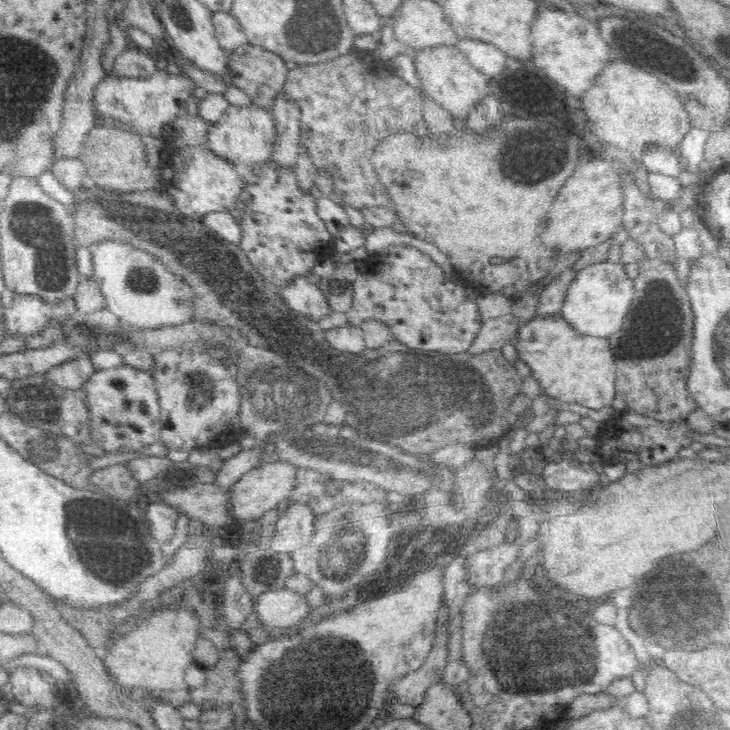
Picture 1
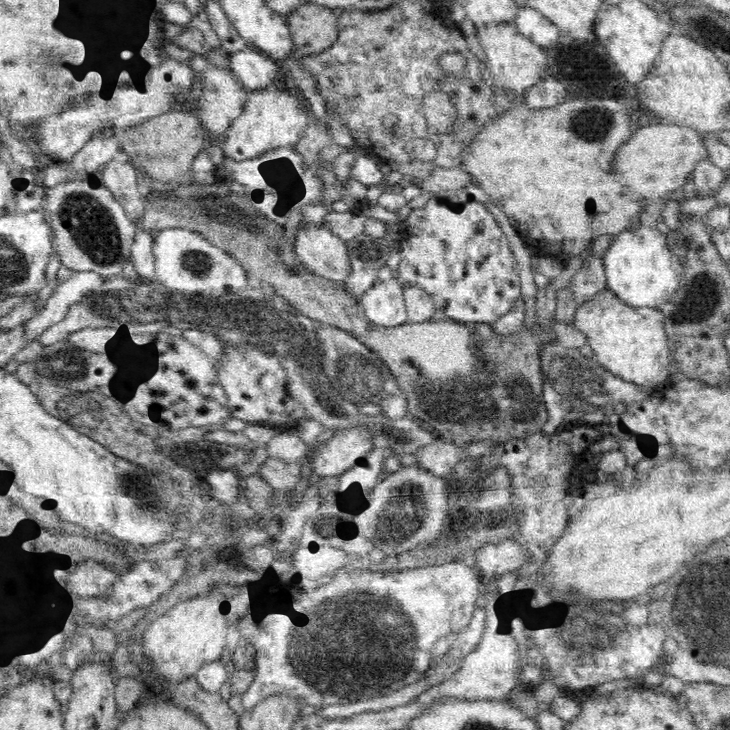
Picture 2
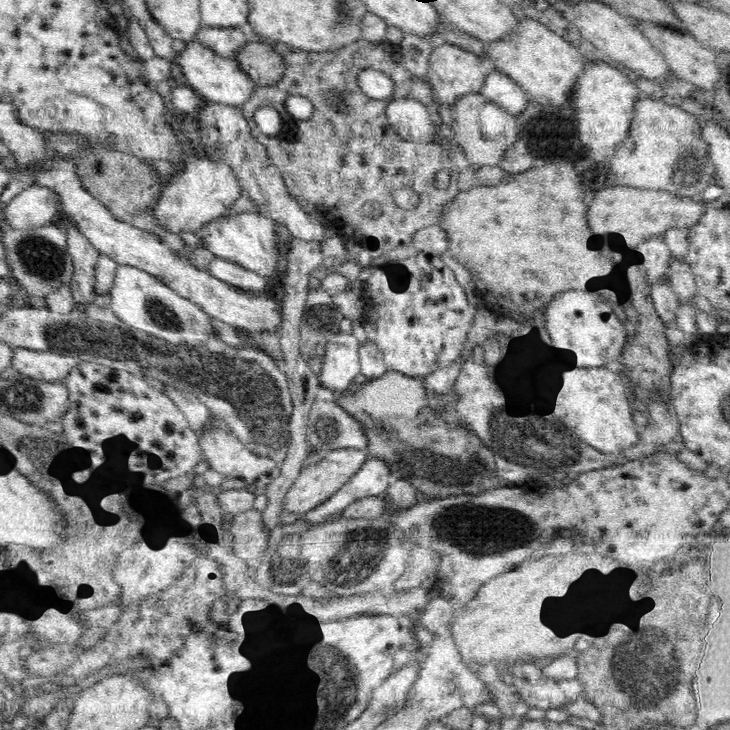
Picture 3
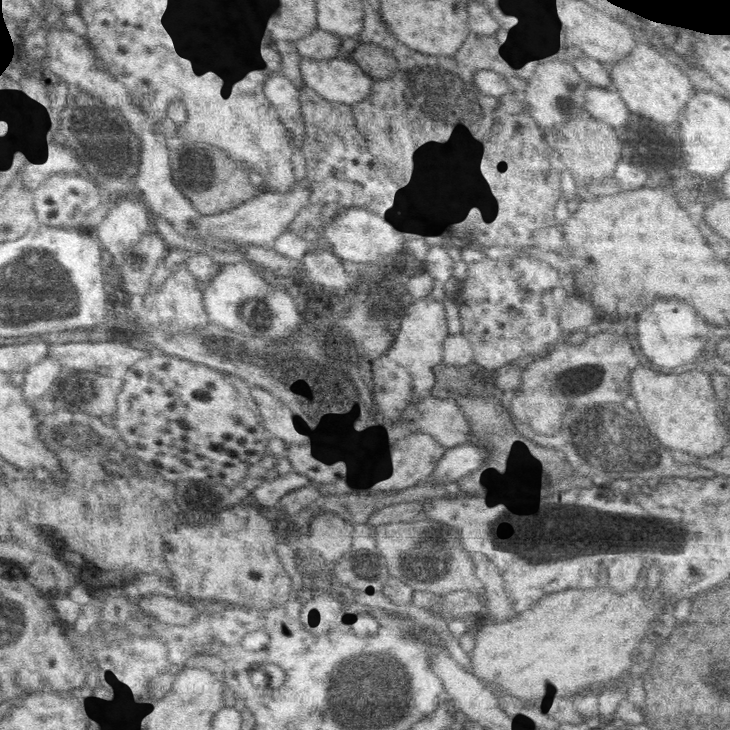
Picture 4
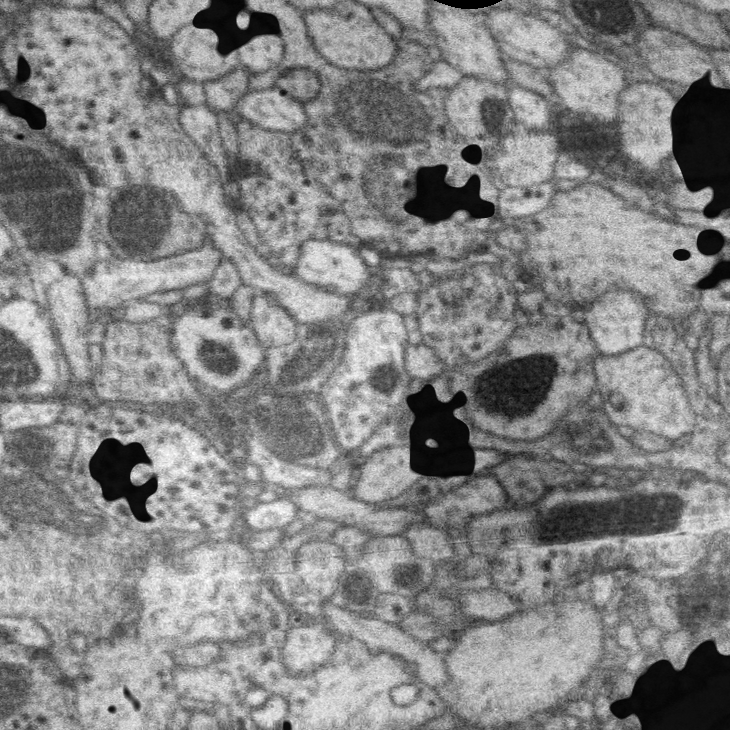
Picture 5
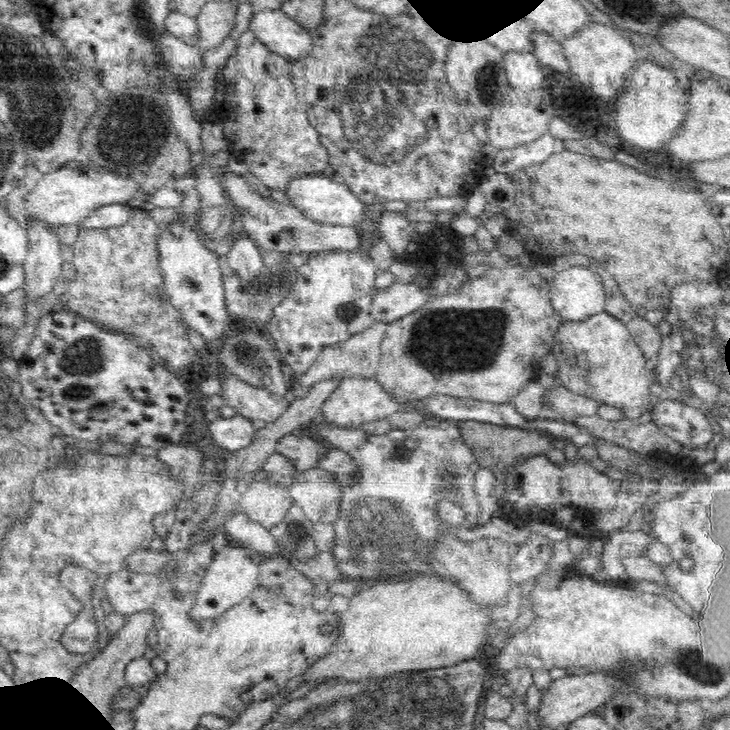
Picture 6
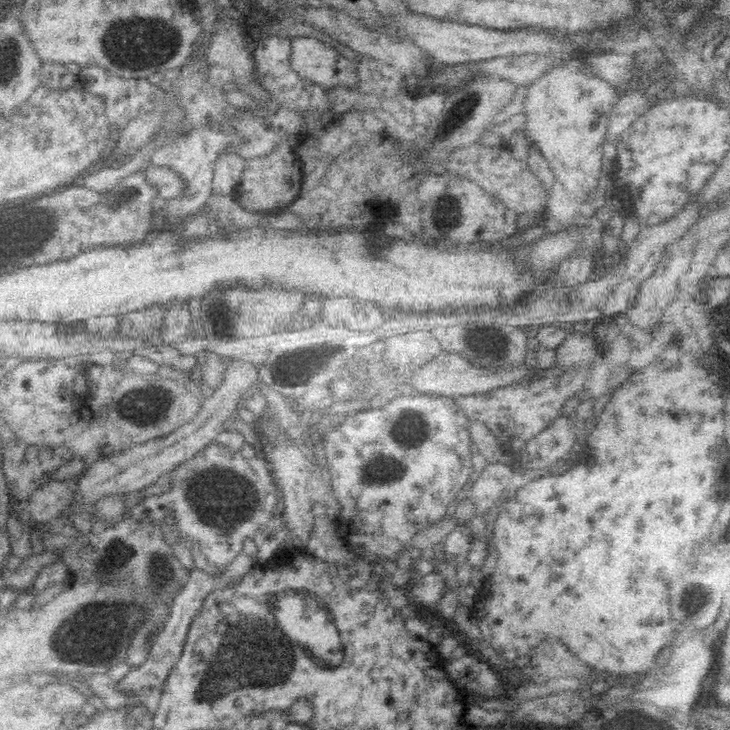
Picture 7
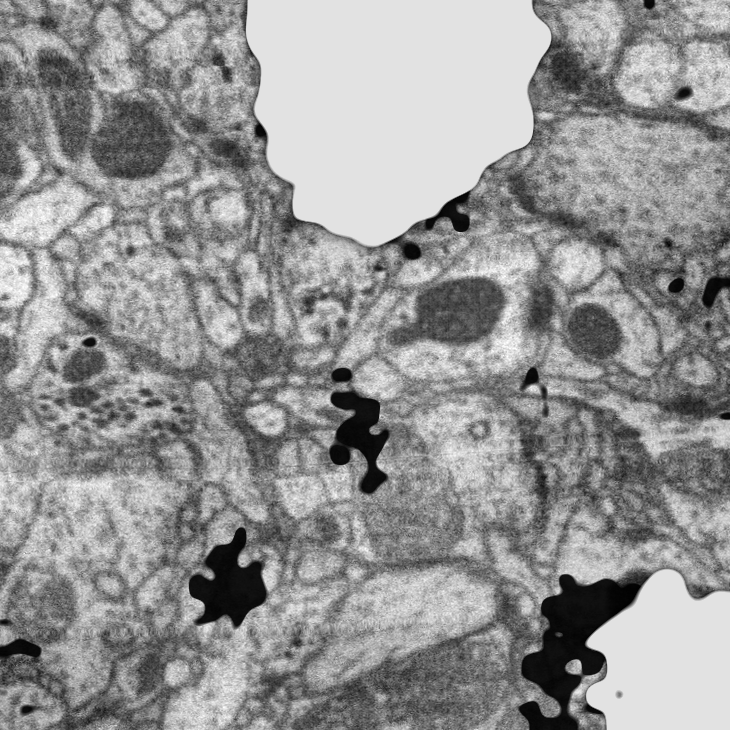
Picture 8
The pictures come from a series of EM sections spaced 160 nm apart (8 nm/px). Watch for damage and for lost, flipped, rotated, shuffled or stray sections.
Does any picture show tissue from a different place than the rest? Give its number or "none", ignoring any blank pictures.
7

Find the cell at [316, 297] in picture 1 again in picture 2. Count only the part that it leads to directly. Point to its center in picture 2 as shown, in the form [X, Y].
[319, 250]

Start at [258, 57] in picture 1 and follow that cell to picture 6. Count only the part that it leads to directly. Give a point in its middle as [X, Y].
[307, 8]

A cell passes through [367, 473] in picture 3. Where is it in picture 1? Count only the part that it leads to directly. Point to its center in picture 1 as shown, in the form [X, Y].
[295, 528]

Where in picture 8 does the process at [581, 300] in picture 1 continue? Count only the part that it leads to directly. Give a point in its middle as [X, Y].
[577, 263]

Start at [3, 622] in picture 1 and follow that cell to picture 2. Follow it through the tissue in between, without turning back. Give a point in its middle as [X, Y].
[89, 579]

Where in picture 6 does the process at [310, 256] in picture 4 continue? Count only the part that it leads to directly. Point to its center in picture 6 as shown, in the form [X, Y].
[246, 258]

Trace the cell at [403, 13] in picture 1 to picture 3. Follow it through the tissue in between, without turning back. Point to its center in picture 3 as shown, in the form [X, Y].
[454, 73]

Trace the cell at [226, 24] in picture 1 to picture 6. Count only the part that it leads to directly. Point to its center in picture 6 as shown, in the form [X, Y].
[214, 24]

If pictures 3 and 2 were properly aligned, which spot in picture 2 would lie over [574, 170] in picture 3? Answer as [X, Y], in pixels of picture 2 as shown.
[621, 115]

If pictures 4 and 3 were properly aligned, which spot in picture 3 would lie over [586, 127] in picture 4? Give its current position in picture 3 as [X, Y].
[489, 126]

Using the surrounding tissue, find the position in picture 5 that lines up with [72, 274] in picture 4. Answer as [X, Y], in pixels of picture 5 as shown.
[20, 330]

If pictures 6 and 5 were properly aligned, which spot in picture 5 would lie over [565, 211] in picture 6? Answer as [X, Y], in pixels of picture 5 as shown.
[591, 255]

